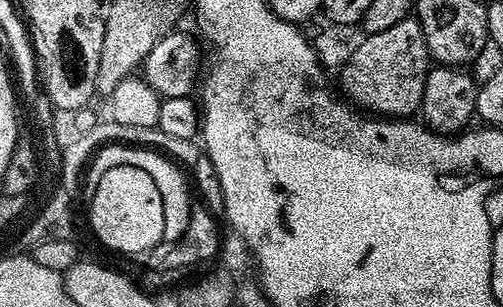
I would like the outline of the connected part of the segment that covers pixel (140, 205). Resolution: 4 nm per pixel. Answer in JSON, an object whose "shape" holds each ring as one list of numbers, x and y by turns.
{"shape":[[112,161,104,168,91,194,91,230,99,237,101,245,130,256,136,256,164,239,162,191,146,167]]}

